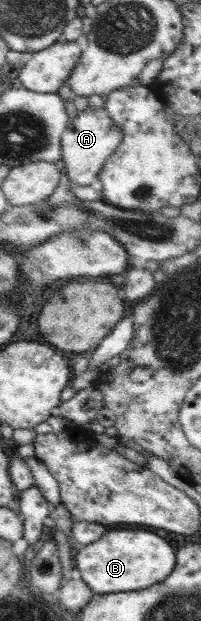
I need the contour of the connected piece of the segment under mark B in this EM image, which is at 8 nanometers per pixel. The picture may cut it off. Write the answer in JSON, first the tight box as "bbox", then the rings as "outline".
{"bbox":[76,529,174,593],"outline":[[[120,529],[120,531],[106,531],[98,541],[86,545],[76,555],[76,565],[82,574],[82,580],[94,593],[118,593],[118,591],[132,591],[144,589],[166,579],[174,570],[174,549],[156,533],[138,529]]]}

